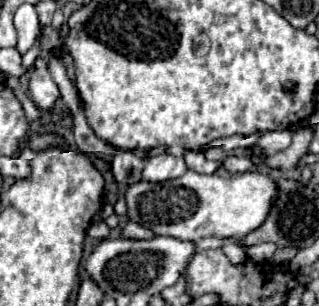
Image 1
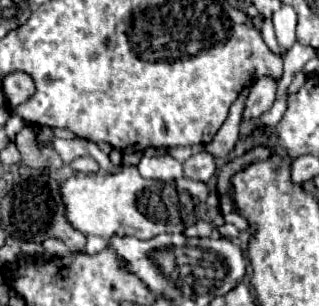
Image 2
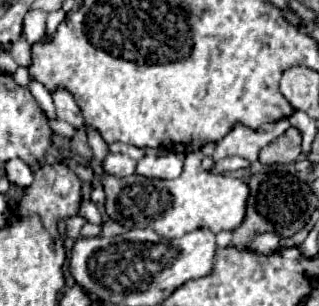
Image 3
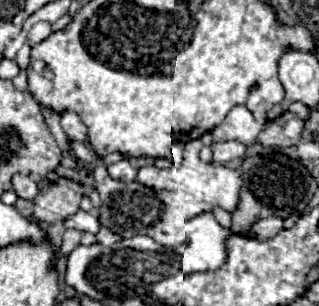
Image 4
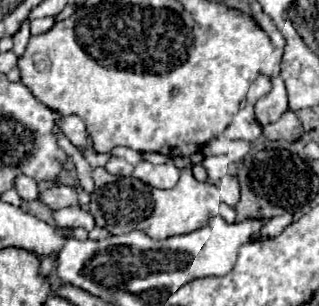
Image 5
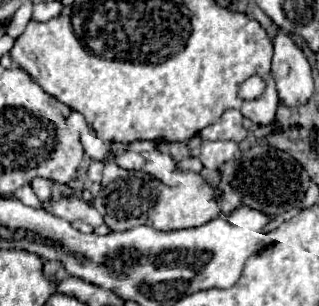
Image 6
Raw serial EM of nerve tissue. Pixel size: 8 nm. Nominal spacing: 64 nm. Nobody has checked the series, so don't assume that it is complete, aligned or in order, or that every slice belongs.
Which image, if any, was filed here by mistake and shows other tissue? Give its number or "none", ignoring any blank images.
none

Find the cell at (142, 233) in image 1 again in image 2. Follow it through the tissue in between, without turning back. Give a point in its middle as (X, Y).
(202, 230)

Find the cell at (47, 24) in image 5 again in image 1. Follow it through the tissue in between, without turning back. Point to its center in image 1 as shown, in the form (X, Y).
(27, 22)

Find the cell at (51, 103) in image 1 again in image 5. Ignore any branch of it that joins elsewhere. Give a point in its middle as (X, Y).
(74, 127)

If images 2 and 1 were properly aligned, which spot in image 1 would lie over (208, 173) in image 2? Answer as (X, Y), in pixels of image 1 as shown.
(117, 172)

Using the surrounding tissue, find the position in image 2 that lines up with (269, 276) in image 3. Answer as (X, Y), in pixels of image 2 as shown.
(49, 276)

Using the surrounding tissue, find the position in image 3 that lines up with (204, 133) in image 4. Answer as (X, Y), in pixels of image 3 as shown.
(205, 143)

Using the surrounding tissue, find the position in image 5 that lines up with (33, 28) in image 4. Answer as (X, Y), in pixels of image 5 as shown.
(29, 25)

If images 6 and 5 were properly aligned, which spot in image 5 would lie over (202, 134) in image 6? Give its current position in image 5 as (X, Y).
(206, 144)

